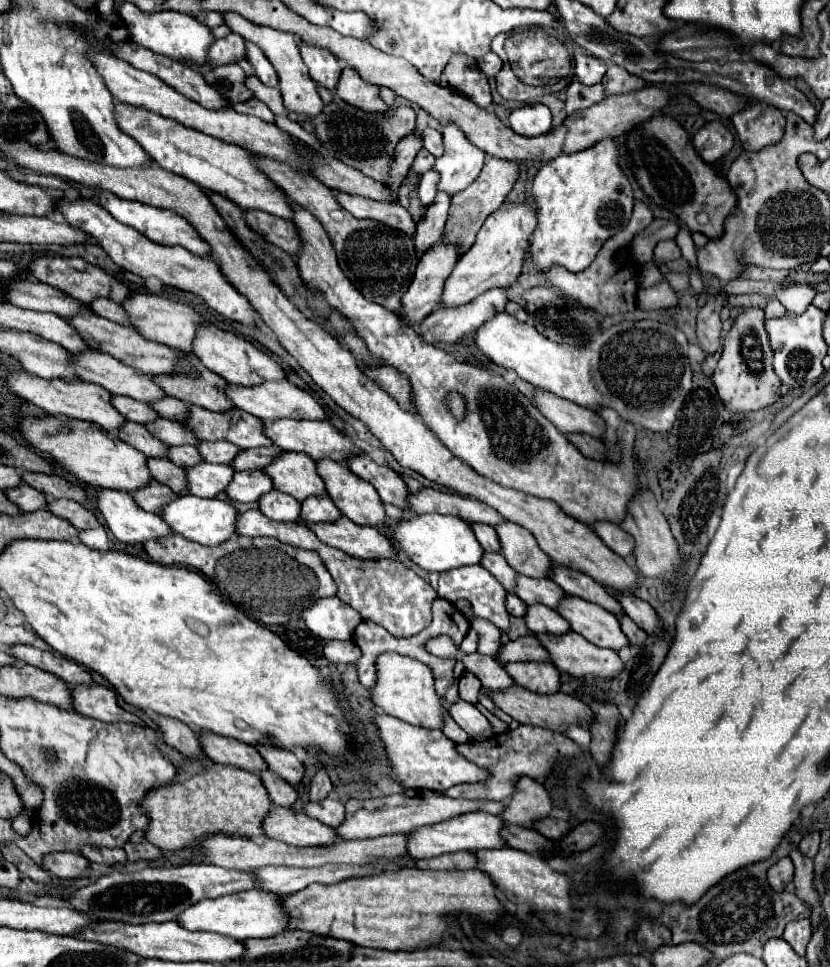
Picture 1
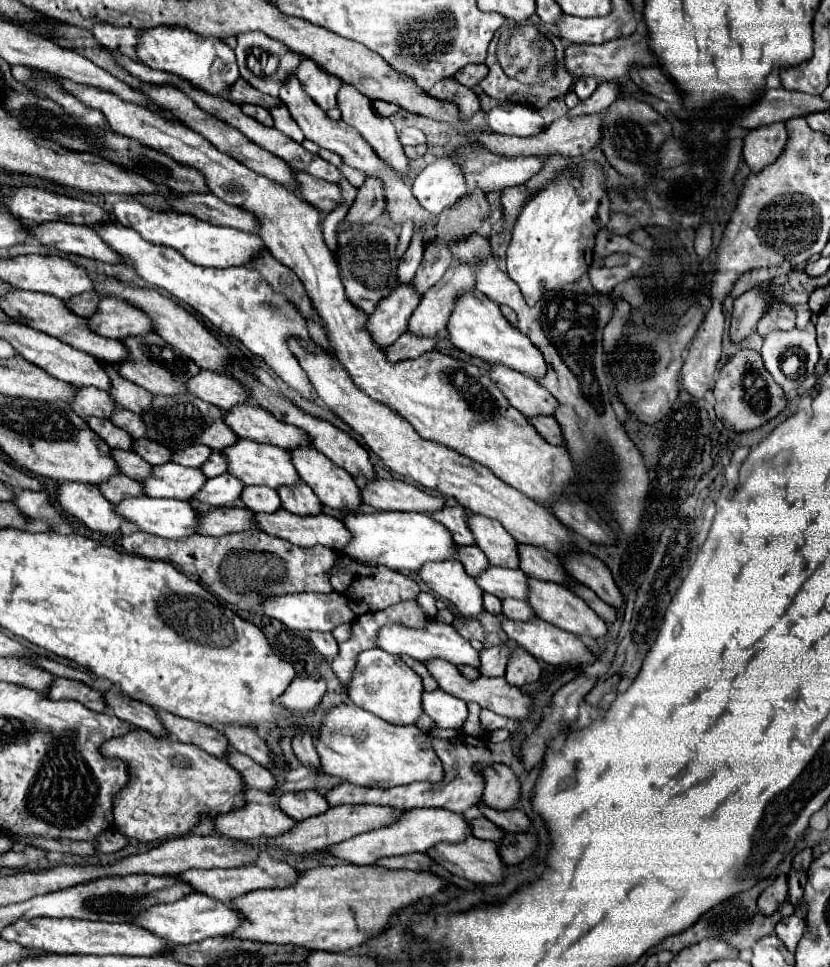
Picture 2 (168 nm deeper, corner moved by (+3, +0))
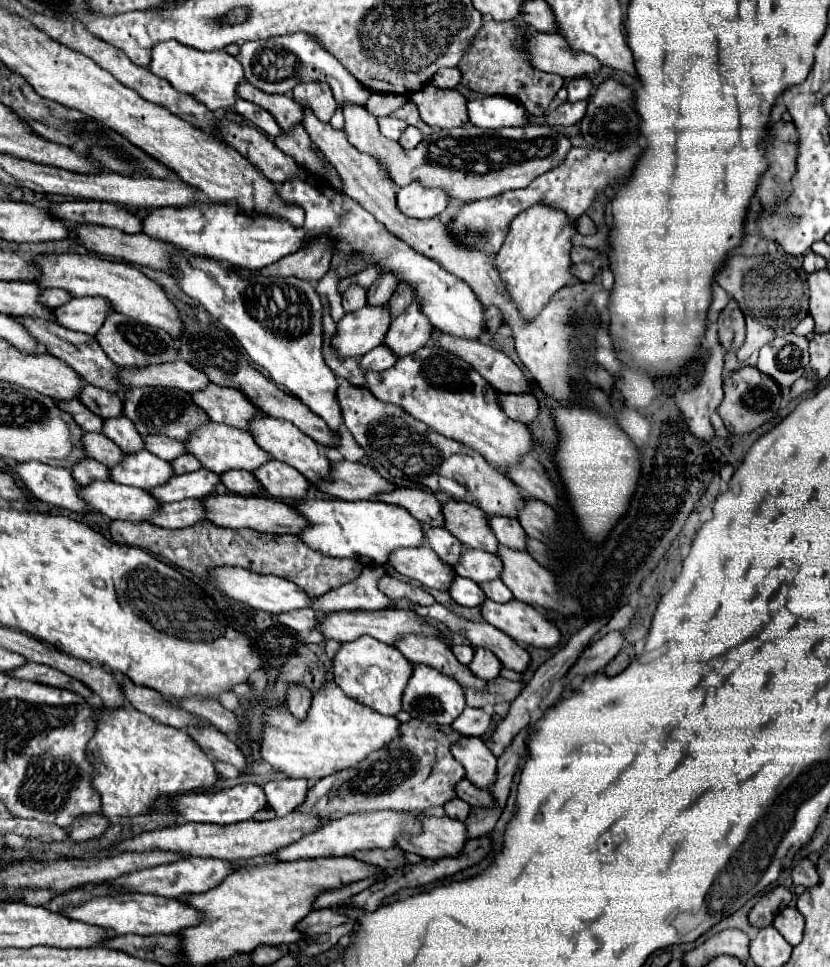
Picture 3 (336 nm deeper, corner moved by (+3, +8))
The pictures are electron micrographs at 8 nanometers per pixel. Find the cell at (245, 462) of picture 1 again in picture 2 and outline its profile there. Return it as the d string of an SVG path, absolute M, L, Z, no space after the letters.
M212 451L212 455L208 457L208 463L204 463L204 467L200 467L200 471L204 471L204 477L216 477L226 473L226 457L220 455L218 451Z

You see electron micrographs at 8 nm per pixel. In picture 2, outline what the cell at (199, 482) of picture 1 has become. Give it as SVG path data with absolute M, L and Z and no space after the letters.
M164 463L152 467L148 479L142 481L144 495L148 497L166 497L166 499L190 499L196 491L202 489L206 477L200 469L182 467L178 463Z

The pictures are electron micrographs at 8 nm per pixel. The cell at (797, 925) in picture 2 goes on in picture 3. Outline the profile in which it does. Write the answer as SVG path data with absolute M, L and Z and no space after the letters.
M784 907L774 923L772 923L778 933L790 943L790 945L798 945L802 941L802 931L804 931L804 917L796 907Z

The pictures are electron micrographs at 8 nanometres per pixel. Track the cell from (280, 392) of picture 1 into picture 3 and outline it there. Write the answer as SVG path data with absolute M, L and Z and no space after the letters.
M178 359L176 363L162 363L156 367L142 369L120 369L120 379L126 387L174 387L188 393L208 387L212 381L204 371L192 367L190 363Z

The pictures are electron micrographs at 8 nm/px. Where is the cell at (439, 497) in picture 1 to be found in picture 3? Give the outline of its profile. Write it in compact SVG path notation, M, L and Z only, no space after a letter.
M350 461L334 463L330 479L316 483L316 487L324 493L330 493L346 501L374 501L378 499L378 495L392 493L394 489L398 489L398 485L384 479L376 469Z

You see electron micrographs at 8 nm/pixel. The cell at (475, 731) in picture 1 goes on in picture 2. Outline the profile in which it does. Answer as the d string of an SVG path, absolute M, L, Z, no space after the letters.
M442 689L422 693L422 711L438 729L462 729L468 717L466 703Z

